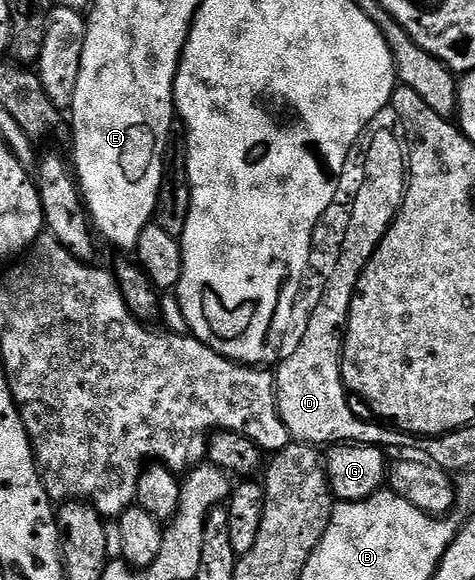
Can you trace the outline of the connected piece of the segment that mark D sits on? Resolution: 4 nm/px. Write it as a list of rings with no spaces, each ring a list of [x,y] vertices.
[[[377,132],[372,137],[371,146],[367,152],[366,182],[362,187],[361,195],[358,195],[357,210],[354,211],[353,226],[346,240],[345,255],[342,257],[342,267],[336,270],[338,275],[333,284],[328,286],[325,303],[318,307],[318,315],[310,324],[310,332],[306,335],[305,343],[294,355],[290,362],[282,368],[282,375],[276,379],[278,393],[278,412],[288,429],[291,440],[295,443],[309,443],[311,445],[353,445],[366,443],[366,423],[354,416],[350,408],[346,384],[342,382],[342,345],[346,333],[346,322],[350,316],[350,306],[354,296],[354,287],[362,276],[363,269],[368,265],[372,253],[380,245],[380,241],[388,233],[390,226],[394,224],[394,218],[402,209],[402,198],[406,195],[408,182],[408,155],[404,150],[404,143],[397,134],[388,135],[386,132]]]

